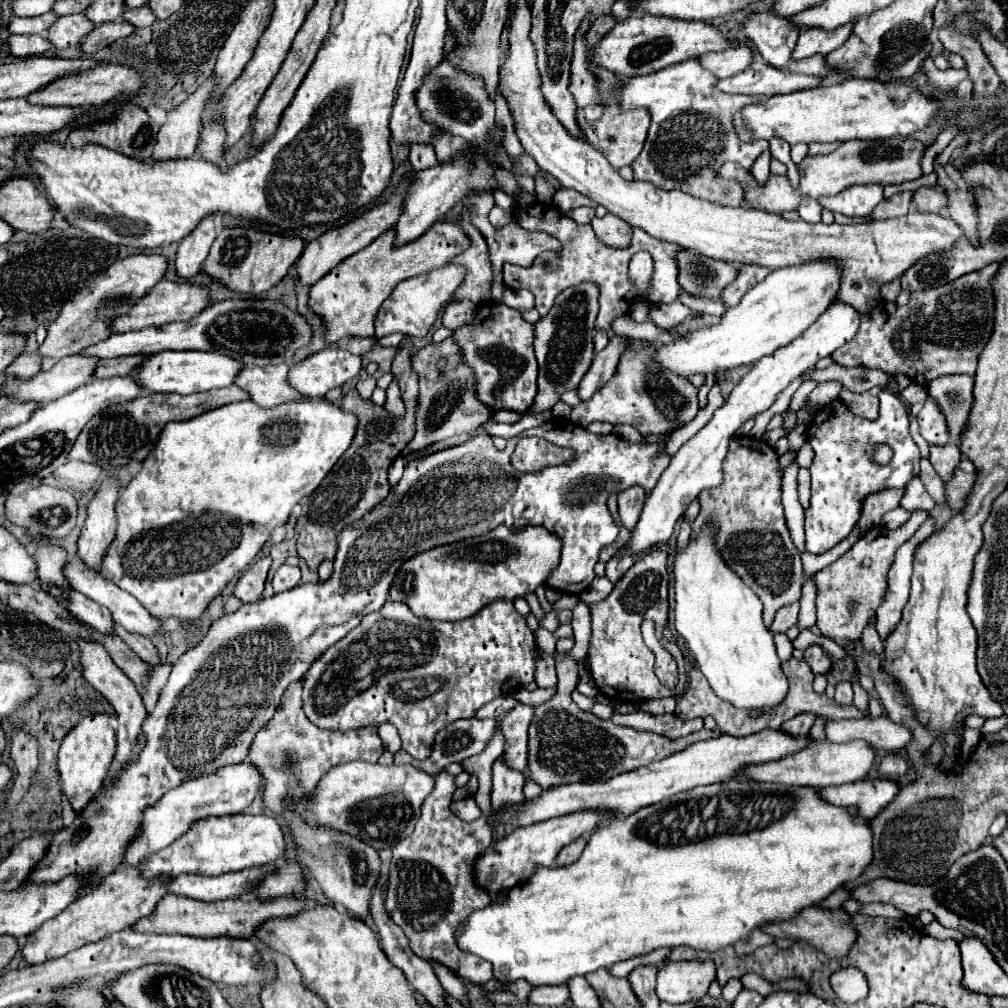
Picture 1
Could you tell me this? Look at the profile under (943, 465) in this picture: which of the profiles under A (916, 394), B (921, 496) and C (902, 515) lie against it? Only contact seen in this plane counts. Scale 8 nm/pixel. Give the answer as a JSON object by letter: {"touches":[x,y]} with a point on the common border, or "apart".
{"A":"apart","B":"apart","C":"apart"}

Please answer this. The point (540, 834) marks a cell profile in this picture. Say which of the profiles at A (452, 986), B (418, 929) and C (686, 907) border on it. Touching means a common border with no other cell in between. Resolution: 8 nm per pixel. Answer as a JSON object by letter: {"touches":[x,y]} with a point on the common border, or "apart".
{"A":"apart","B":{"touches":[474,875]},"C":{"touches":[529,876]}}

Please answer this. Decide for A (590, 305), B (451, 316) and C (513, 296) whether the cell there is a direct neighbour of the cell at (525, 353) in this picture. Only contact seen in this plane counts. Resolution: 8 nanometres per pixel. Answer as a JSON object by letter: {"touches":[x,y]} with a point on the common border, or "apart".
{"A":{"touches":[538,367]},"B":{"touches":[468,323]},"C":{"touches":[511,307]}}

